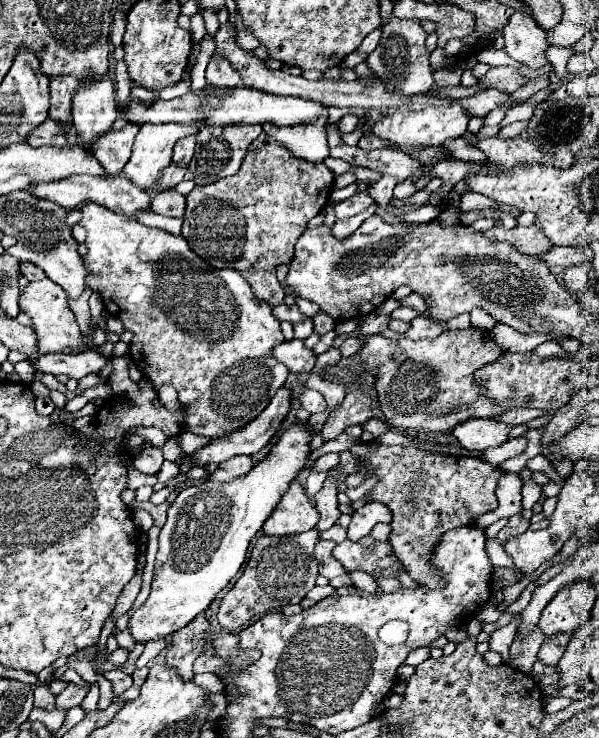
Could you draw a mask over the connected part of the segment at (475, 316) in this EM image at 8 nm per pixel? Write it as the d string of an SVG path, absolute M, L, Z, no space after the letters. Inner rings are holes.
M474 308L470 312L471 325L483 332L490 332L495 326L496 321L481 308Z

